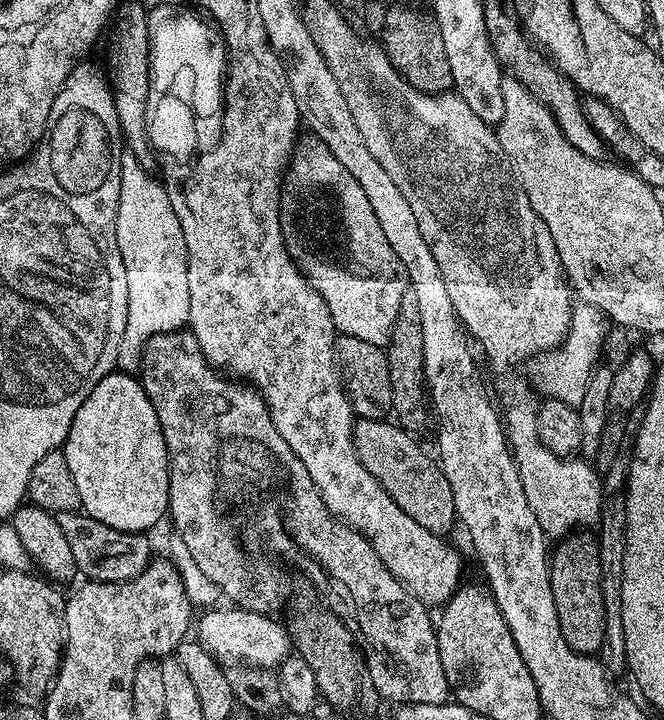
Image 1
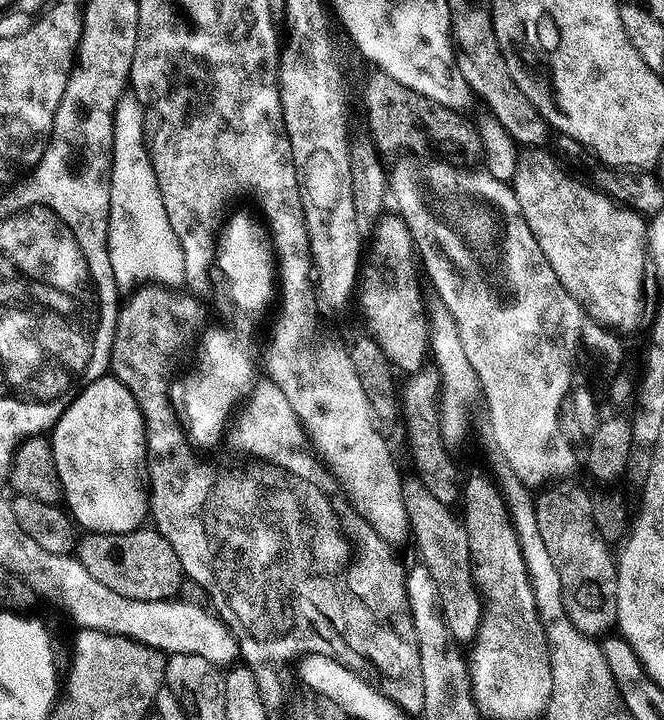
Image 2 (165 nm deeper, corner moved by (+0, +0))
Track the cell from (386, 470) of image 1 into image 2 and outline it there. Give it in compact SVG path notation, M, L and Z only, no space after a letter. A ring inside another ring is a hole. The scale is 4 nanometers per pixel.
M427 494L420 496L416 508L414 504L414 532L420 535L419 557L438 585L441 610L452 639L456 642L475 641L480 630L480 621L484 619L486 604L472 578L468 535L461 521L452 517L452 510L447 505Z

